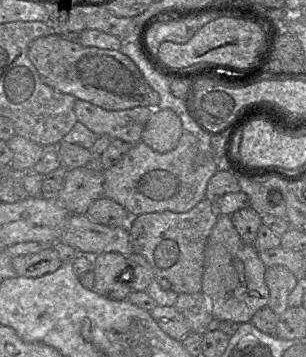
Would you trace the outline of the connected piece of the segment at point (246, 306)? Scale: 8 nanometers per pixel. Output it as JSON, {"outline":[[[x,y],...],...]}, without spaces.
{"outline":[[[219,214],[206,244],[202,279],[202,292],[210,302],[214,318],[239,324],[251,322],[255,313],[269,302],[266,269],[253,245],[246,245],[242,241],[231,217]]]}

